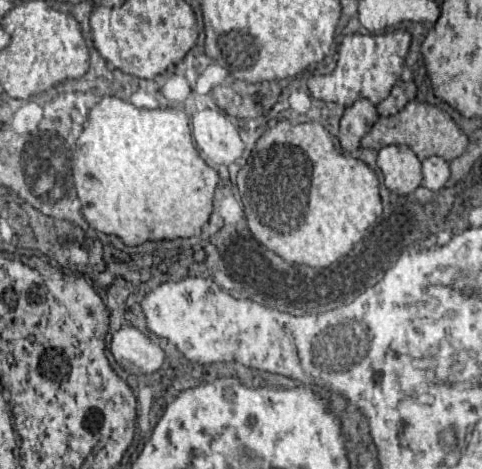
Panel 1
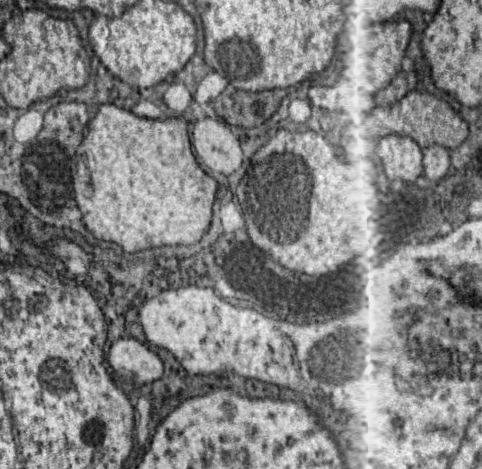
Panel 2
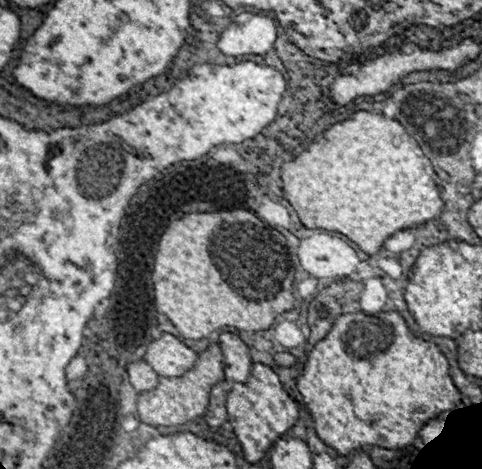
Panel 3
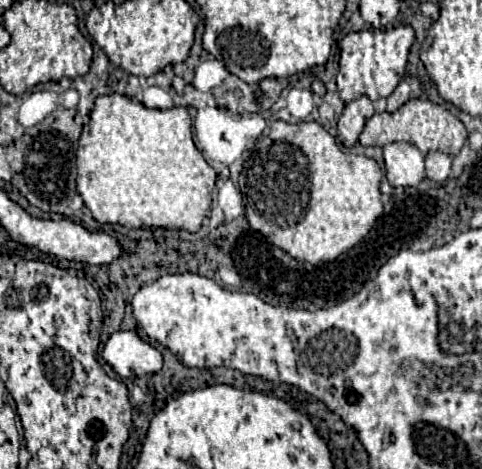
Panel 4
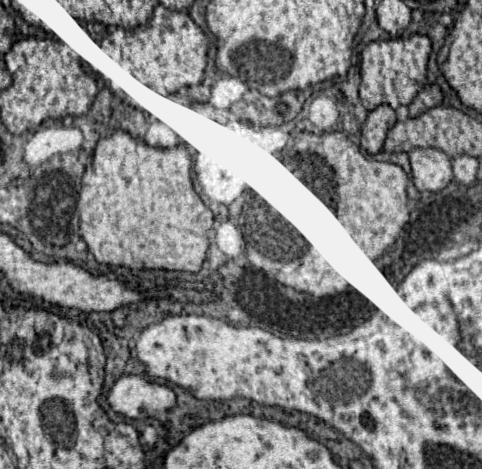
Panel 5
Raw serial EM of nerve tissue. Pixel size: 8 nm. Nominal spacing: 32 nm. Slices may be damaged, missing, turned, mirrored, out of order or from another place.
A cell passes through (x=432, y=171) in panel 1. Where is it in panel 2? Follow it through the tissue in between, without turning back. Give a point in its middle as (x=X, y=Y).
(x=436, y=161)

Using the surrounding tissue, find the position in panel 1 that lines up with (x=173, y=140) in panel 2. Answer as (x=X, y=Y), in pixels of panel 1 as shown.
(x=173, y=130)

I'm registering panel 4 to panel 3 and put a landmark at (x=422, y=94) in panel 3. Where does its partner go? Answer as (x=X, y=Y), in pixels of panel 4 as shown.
(x=40, y=194)

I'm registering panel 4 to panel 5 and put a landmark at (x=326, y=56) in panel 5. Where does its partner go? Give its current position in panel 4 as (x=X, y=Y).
(x=305, y=46)

